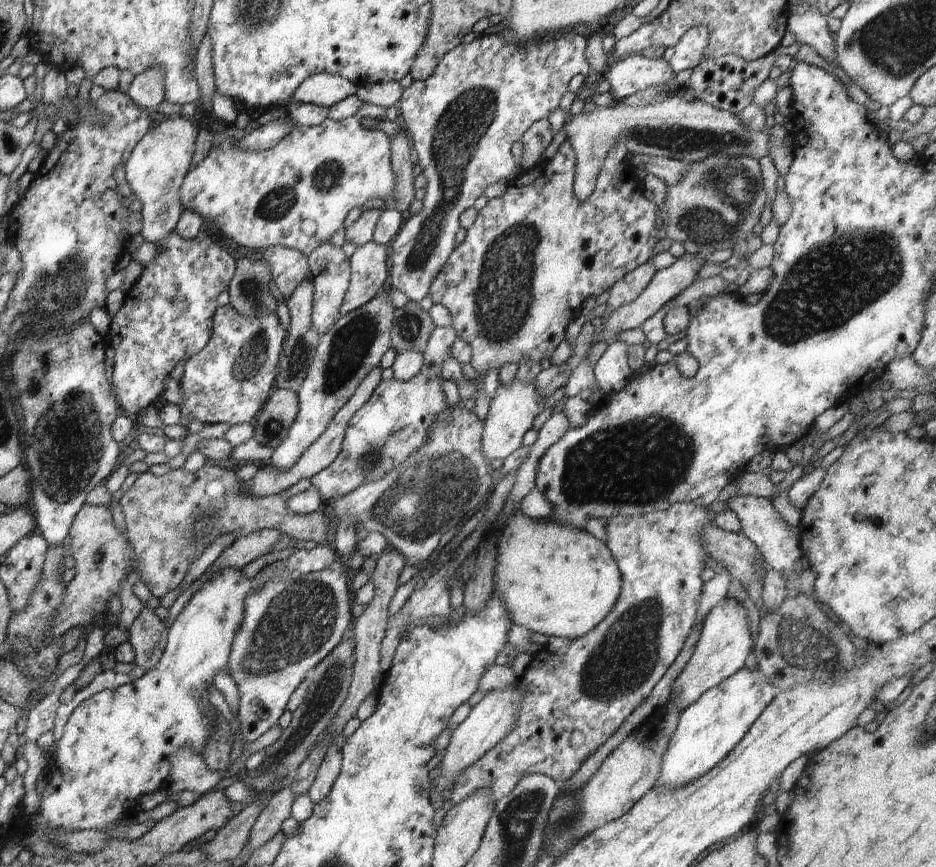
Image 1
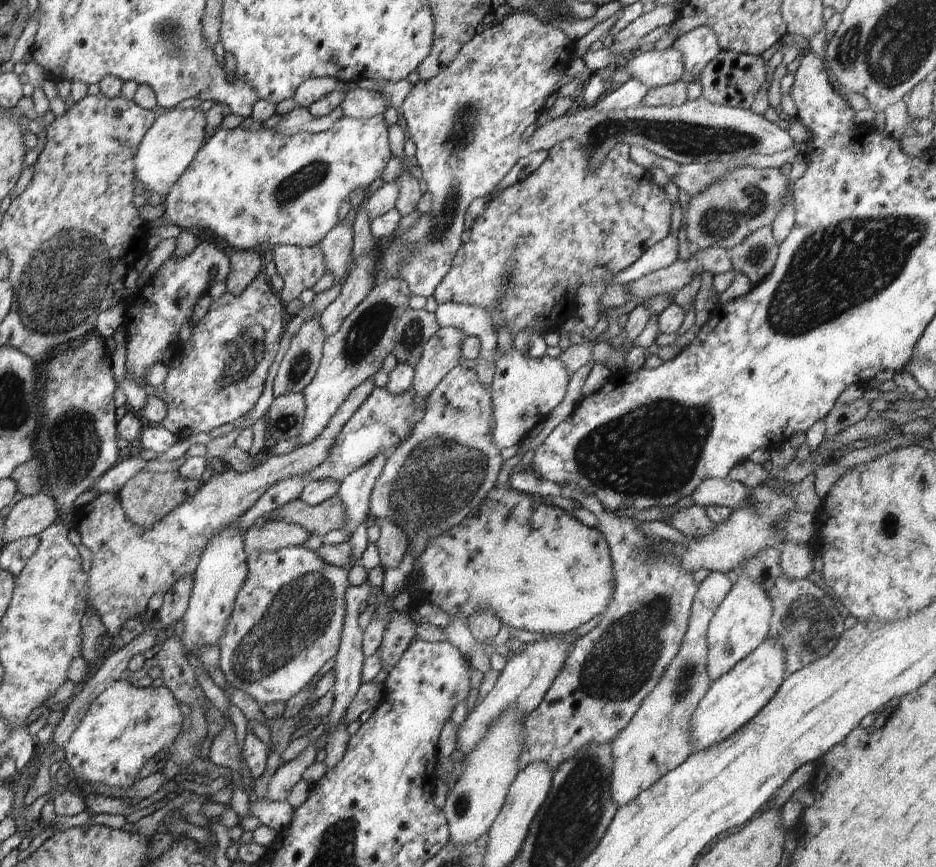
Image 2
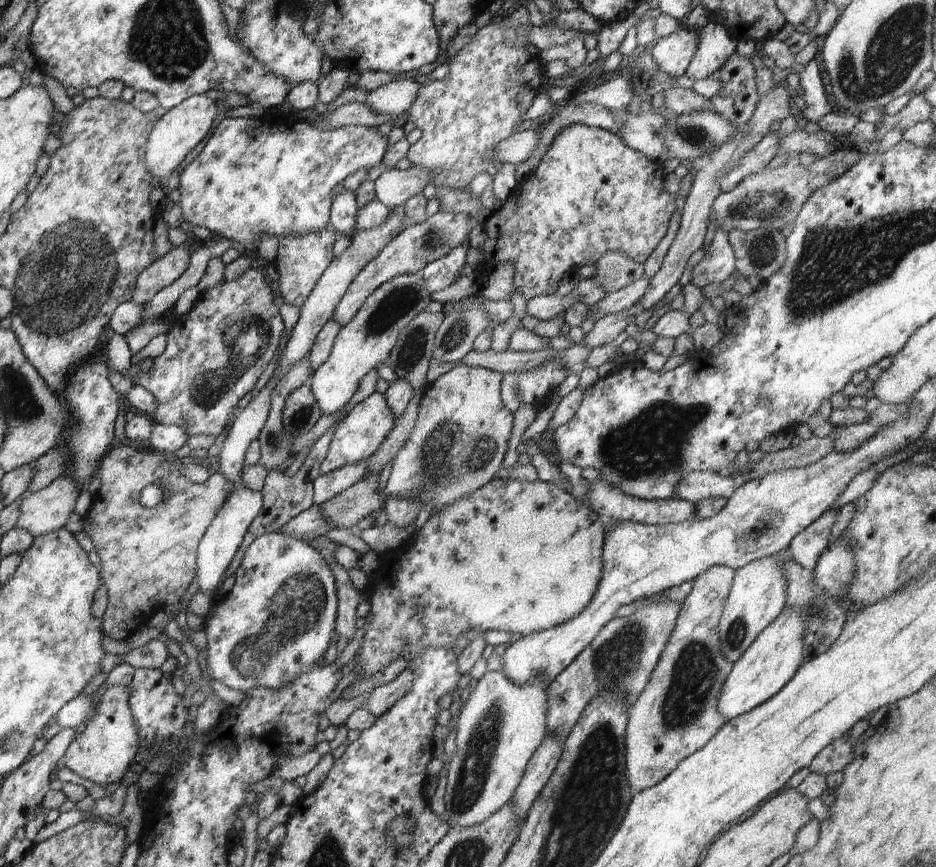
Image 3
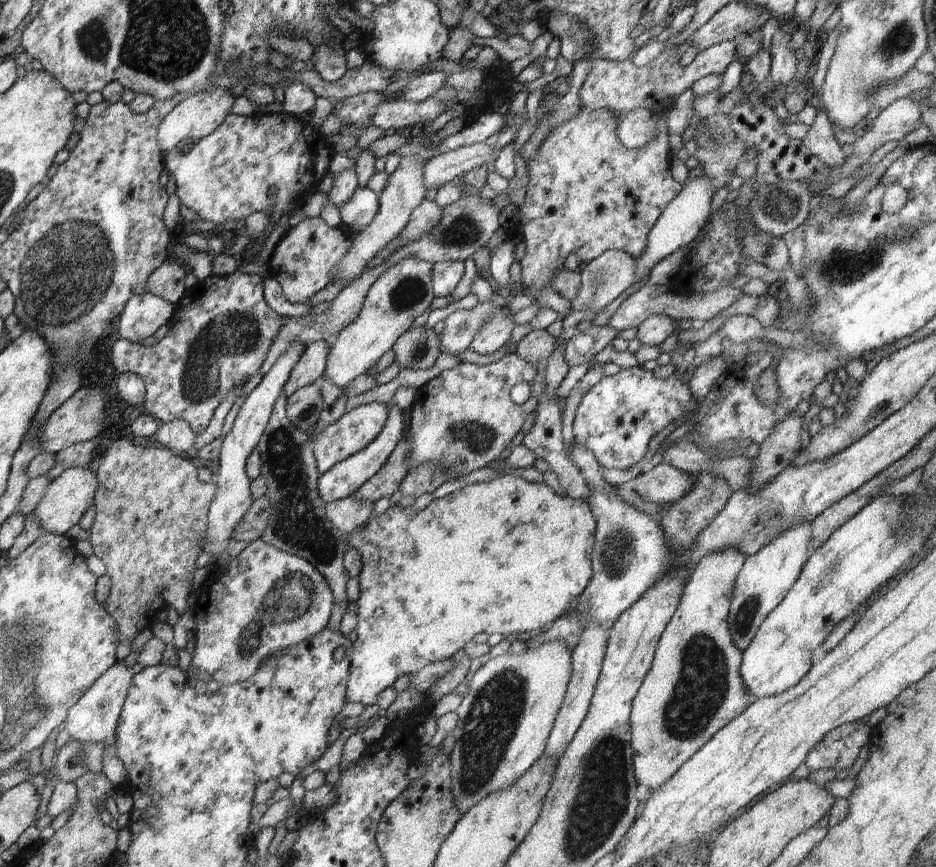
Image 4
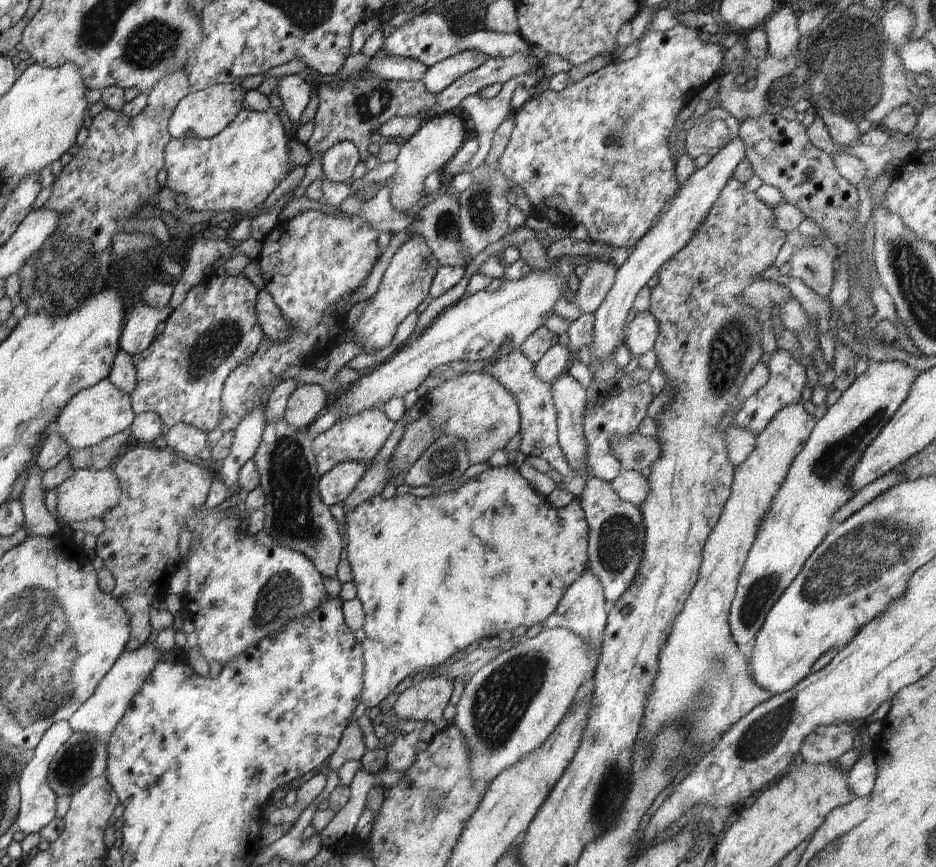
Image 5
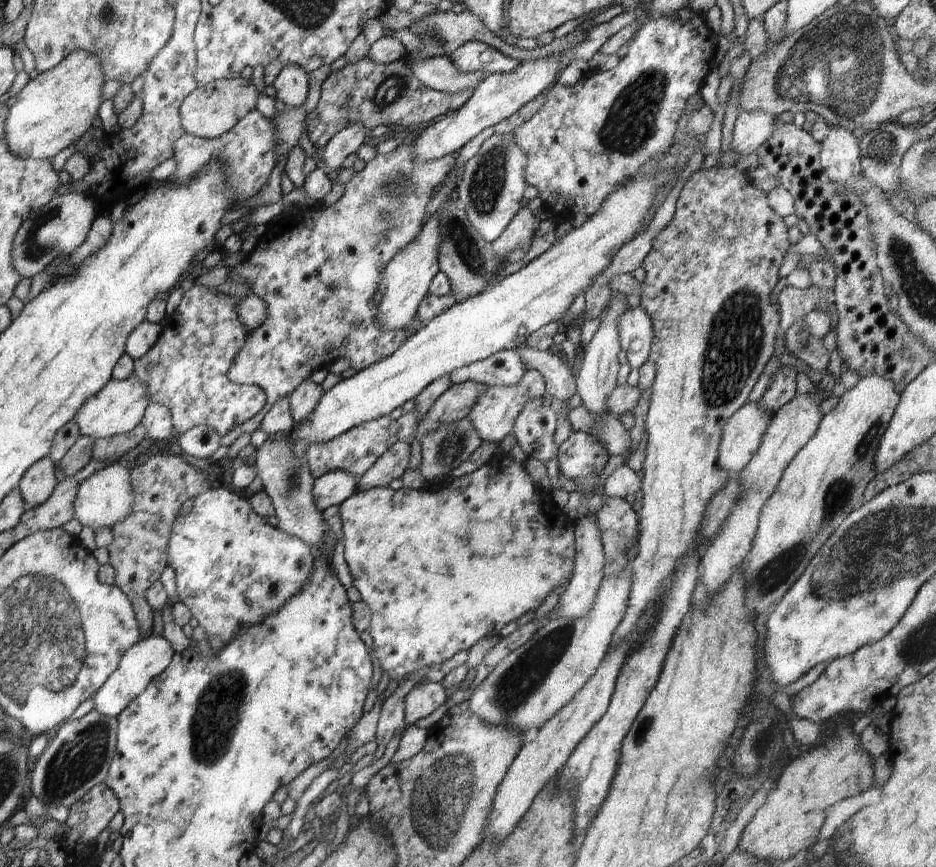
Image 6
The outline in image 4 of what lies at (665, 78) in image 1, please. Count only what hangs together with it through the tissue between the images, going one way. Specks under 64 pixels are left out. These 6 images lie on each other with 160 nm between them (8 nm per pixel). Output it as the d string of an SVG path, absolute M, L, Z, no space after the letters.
M734 1L728 3L724 8L721 8L704 26L701 26L692 39L693 44L690 47L698 46L700 50L707 49L712 45L723 43L724 41L734 41L736 36L742 34L751 35L754 32L760 32L762 27L769 18L776 16L774 12L769 12L766 9L761 10L759 6L748 6L742 1Z

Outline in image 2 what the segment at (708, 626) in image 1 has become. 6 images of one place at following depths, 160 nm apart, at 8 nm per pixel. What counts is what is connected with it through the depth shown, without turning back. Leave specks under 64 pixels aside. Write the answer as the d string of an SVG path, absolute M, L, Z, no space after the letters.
M738 572L738 575L738 582L731 586L726 599L715 611L707 631L706 674L711 683L730 672L740 660L749 656L760 644L763 644L769 634L769 625L773 616L773 605L769 595L757 581L751 580L742 572Z

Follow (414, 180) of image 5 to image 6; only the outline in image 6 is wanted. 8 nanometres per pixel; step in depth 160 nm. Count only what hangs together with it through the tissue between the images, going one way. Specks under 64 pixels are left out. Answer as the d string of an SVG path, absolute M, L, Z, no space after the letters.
M549 54L521 62L513 71L487 75L475 88L466 104L454 112L447 113L442 120L419 132L418 138L412 141L415 162L434 160L459 151L484 128L494 126L498 121L512 116L525 104L544 93L557 82L562 67L557 61L557 56Z

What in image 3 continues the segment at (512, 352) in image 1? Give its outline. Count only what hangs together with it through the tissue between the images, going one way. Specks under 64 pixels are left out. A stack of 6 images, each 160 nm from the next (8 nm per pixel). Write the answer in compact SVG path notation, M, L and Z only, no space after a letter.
M575 124L565 129L562 129L551 142L546 154L542 157L538 168L534 171L531 177L526 178L524 182L521 182L519 186L512 191L512 194L503 202L502 206L495 212L491 211L491 214L487 216L484 223L484 230L488 238L483 248L478 248L482 254L481 264L479 268L472 267L468 263L463 265L461 274L457 277L457 280L464 275L474 273L482 276L480 271L482 268L488 267L489 270L494 265L503 262L504 260L514 260L514 266L516 266L515 276L513 281L513 288L518 292L521 292L527 301L534 296L554 294L558 288L560 279L563 274L569 271L573 266L579 266L581 264L593 264L604 253L610 251L620 251L622 254L628 256L628 258L634 259L641 265L648 260L648 256L654 252L654 249L664 236L668 232L668 224L670 224L670 218L676 210L676 195L670 194L664 189L664 178L666 176L664 171L664 165L658 161L650 160L648 156L641 153L638 150L628 148L620 138L608 132L606 129L594 128L585 124Z

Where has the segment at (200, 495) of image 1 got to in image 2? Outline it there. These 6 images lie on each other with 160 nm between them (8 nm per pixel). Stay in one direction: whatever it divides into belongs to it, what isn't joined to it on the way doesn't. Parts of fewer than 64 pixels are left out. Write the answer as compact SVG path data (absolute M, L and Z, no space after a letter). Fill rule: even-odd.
M208 470L202 474L200 480L188 480L182 478L178 472L140 472L119 491L122 510L124 510L128 520L132 524L136 524L138 528L146 530L154 524L158 524L164 516L168 516L174 508L180 507L190 496L194 496L198 492L198 488L211 478L211 471ZM338 494L315 506L294 500L263 516L264 521L285 521L300 525L310 536L324 536L333 530L341 530L345 526L346 518Z

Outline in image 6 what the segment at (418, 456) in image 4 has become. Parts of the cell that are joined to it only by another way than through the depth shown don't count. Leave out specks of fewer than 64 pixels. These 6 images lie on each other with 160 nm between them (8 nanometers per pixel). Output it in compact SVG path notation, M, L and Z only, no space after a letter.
M526 371L518 384L510 386L494 385L488 387L479 397L474 408L469 412L467 420L474 425L479 432L481 440L490 440L490 442L501 442L501 440L510 432L513 432L515 420L522 412L524 405L530 399L544 398L547 396L545 380L537 371Z

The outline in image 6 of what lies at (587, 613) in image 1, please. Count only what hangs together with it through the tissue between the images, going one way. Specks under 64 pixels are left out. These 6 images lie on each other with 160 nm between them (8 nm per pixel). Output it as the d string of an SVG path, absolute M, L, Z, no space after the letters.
M508 454L498 455L476 471L454 479L450 484L434 492L428 489L412 490L406 487L393 490L389 486L356 492L357 485L357 478L347 472L335 470L315 479L311 493L314 504L321 511L333 504L340 506L346 568L350 571L354 588L358 589L363 601L371 608L371 625L368 631L373 640L372 658L377 674L383 671L388 672L390 682L394 678L397 678L399 682L405 674L420 670L424 666L439 667L457 652L469 651L480 638L497 634L506 624L512 620L518 620L525 612L537 610L546 596L573 573L576 554L573 521L566 518L549 492L535 485L524 468L524 463L514 461Z

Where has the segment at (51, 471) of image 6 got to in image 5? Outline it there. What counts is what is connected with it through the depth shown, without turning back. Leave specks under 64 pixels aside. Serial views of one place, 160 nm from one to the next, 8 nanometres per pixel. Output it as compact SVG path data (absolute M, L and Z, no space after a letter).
M34 463L27 472L27 479L19 498L29 530L28 537L52 535L62 530L62 525L50 515L44 503L47 492L42 486L42 479L45 472Z

